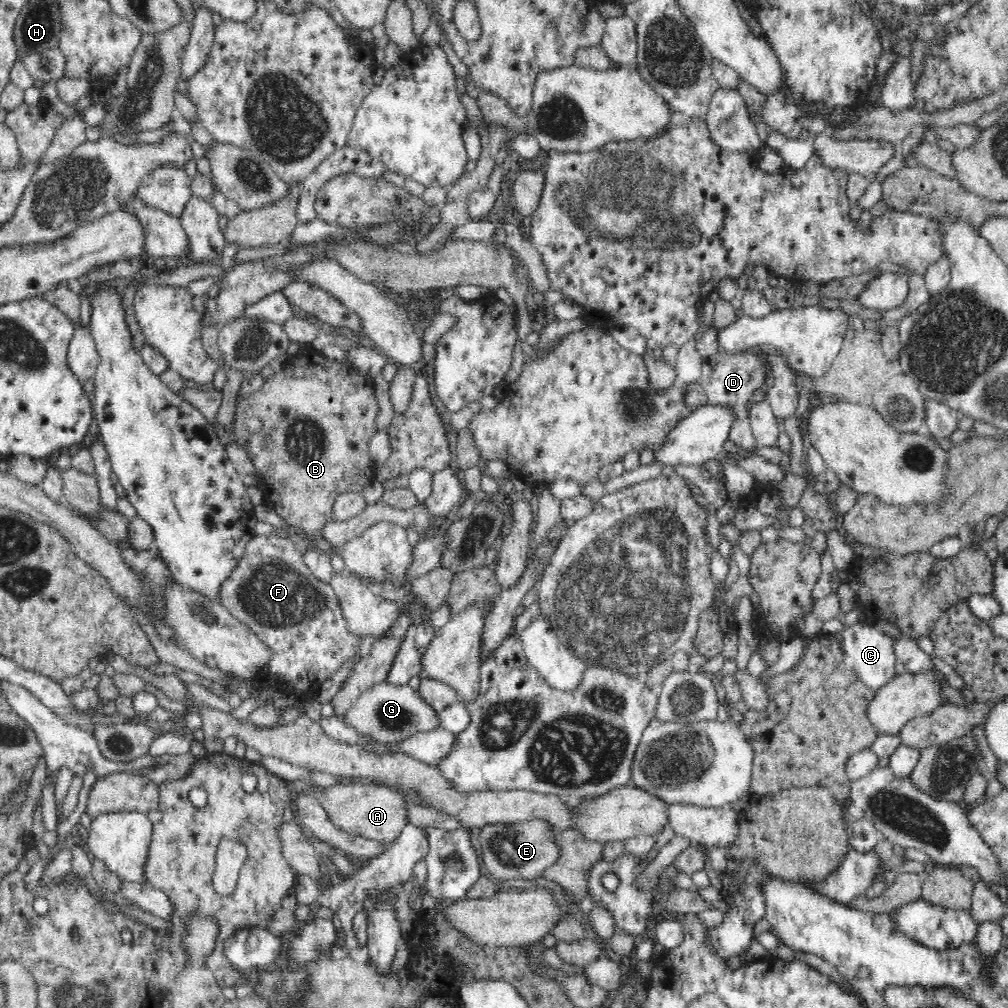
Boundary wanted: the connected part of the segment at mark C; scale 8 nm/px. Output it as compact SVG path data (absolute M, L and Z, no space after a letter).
M856 623L841 634L848 665L867 688L877 691L896 676L892 641L884 632Z

